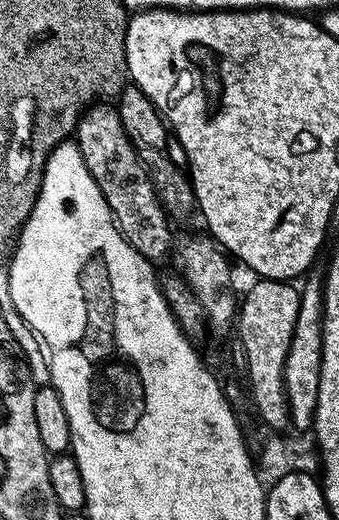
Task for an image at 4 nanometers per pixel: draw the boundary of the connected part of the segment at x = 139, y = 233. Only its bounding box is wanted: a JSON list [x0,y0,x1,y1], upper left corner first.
[74,103,174,263]

